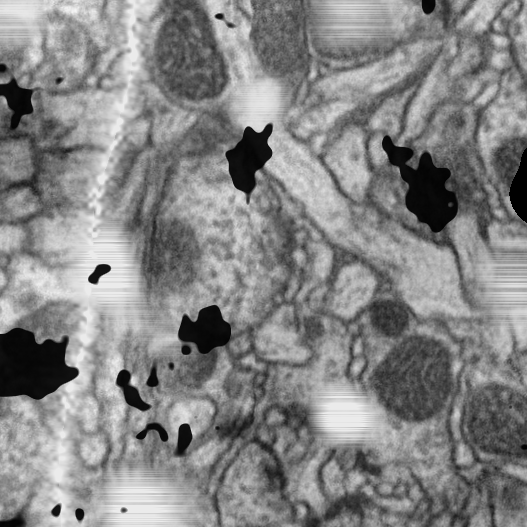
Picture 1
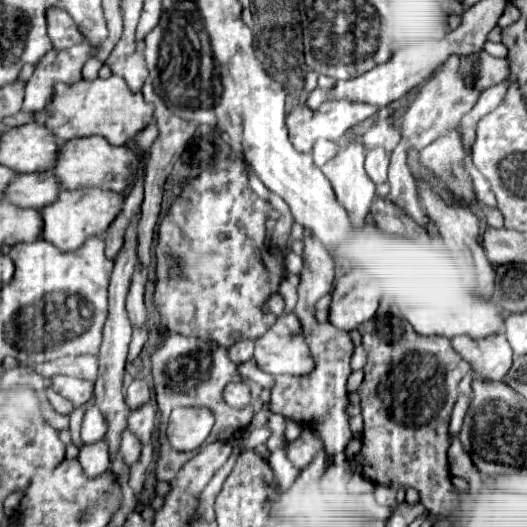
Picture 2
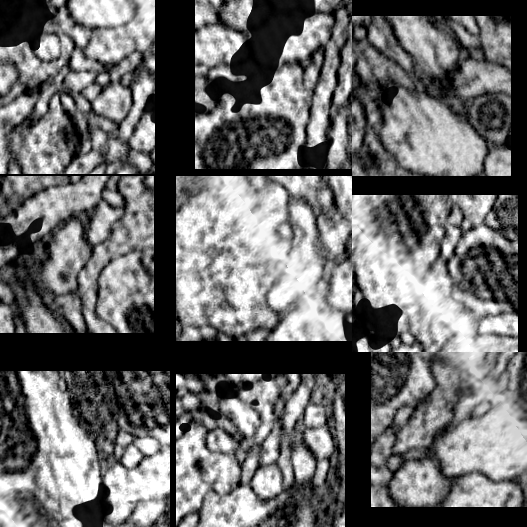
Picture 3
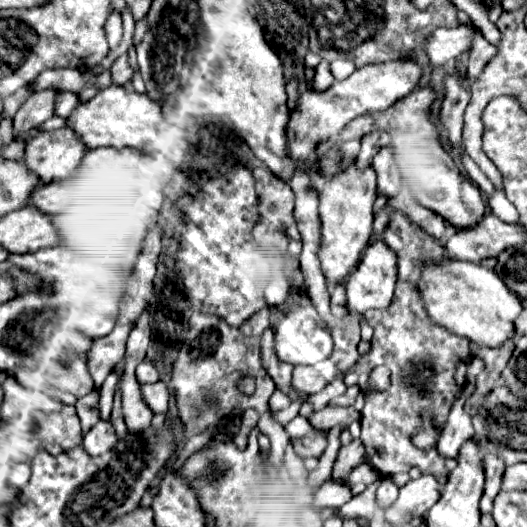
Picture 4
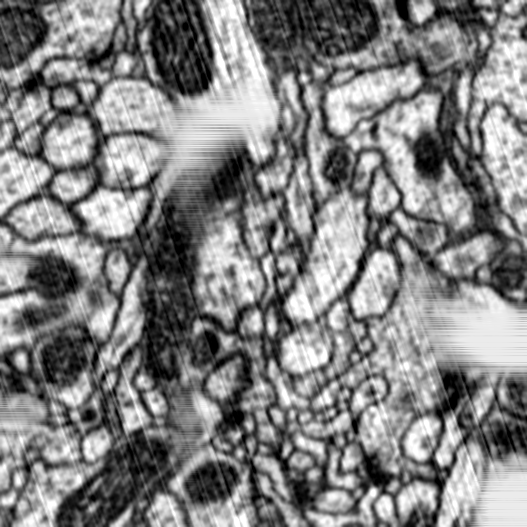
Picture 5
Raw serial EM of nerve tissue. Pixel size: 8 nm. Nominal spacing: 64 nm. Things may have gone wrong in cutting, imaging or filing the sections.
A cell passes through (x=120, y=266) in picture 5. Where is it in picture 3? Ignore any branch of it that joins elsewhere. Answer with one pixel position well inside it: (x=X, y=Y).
(x=316, y=63)

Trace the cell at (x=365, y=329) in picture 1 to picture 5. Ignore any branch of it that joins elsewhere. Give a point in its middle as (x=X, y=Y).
(x=423, y=368)

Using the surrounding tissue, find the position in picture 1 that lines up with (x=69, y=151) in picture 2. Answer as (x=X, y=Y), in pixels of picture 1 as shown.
(x=68, y=162)

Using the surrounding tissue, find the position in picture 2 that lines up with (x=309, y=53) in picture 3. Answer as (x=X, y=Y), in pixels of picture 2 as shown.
(x=110, y=230)

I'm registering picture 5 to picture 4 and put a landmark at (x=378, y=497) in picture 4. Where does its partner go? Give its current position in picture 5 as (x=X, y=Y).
(x=374, y=507)

